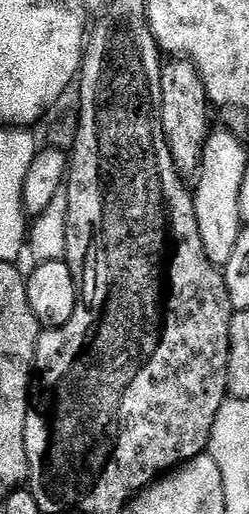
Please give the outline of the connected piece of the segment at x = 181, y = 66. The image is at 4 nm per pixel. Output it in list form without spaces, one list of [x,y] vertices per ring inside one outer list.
[[[177,61],[173,67],[167,67],[161,71],[161,102],[159,108],[159,124],[163,126],[163,135],[167,139],[167,148],[171,151],[171,160],[175,163],[176,172],[185,177],[189,174],[198,172],[203,166],[203,150],[207,144],[207,136],[212,134],[211,119],[207,116],[209,112],[209,100],[207,90],[203,85],[198,71],[186,61]]]

